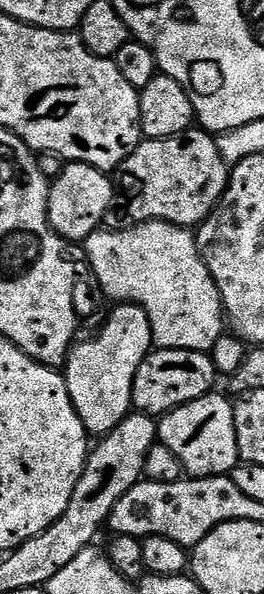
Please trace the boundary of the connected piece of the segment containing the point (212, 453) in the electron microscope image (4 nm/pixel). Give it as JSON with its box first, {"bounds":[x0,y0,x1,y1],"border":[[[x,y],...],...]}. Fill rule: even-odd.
{"bounds":[158,391,240,479],"border":[[[213,391],[202,399],[194,399],[194,403],[165,413],[158,421],[159,444],[170,447],[178,455],[178,463],[182,463],[185,474],[192,479],[231,474],[240,461],[238,435],[234,435],[233,402],[218,394]]]}

